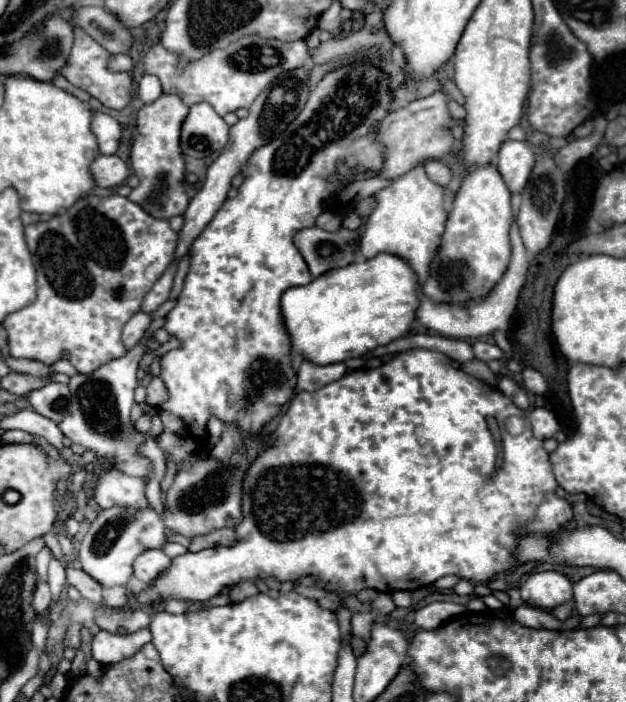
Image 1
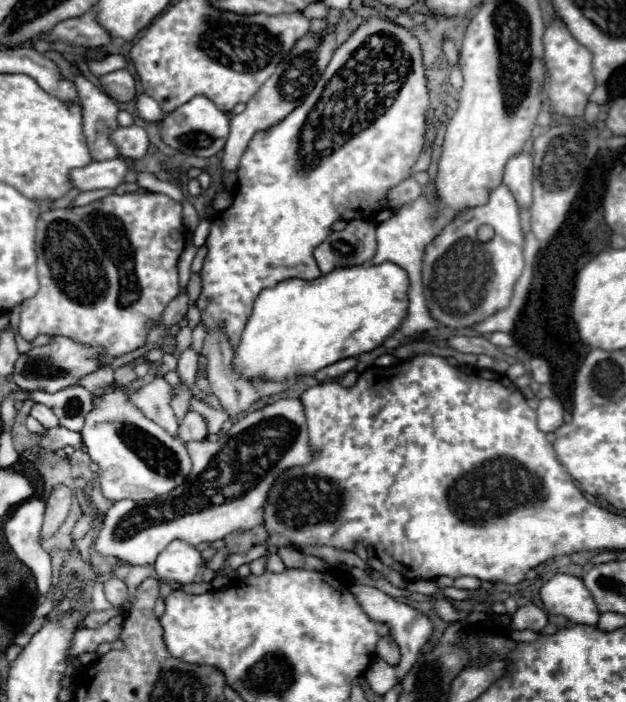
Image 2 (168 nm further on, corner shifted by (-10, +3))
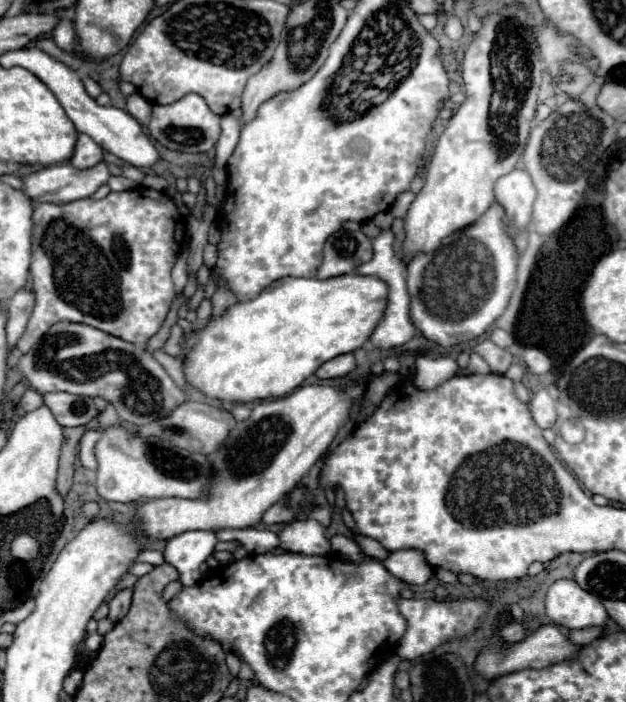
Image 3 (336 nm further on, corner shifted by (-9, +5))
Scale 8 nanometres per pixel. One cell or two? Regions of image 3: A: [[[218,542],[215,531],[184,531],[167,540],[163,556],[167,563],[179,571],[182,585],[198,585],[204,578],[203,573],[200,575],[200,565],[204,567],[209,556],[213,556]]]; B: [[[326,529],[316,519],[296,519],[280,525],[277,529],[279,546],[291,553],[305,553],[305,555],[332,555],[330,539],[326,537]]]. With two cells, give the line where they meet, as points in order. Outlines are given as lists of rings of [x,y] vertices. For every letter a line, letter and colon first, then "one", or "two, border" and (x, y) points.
A: one
B: one

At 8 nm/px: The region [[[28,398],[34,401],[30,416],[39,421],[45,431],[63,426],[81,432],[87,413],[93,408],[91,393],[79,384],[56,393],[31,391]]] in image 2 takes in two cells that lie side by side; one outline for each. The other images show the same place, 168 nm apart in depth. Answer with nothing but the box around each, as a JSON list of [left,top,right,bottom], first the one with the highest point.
[[28,384,93,432],[30,403,60,430]]

